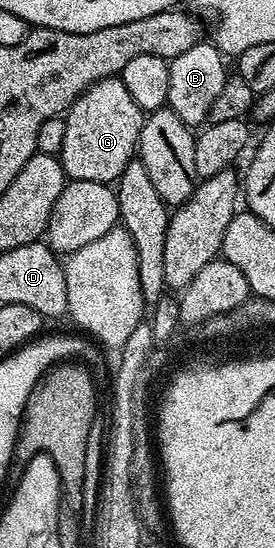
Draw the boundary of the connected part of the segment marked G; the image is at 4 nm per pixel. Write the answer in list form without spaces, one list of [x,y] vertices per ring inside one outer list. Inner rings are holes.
[[[119,76],[94,83],[66,110],[66,136],[58,154],[65,178],[74,181],[115,182],[128,162],[137,156],[146,114],[130,99]]]

